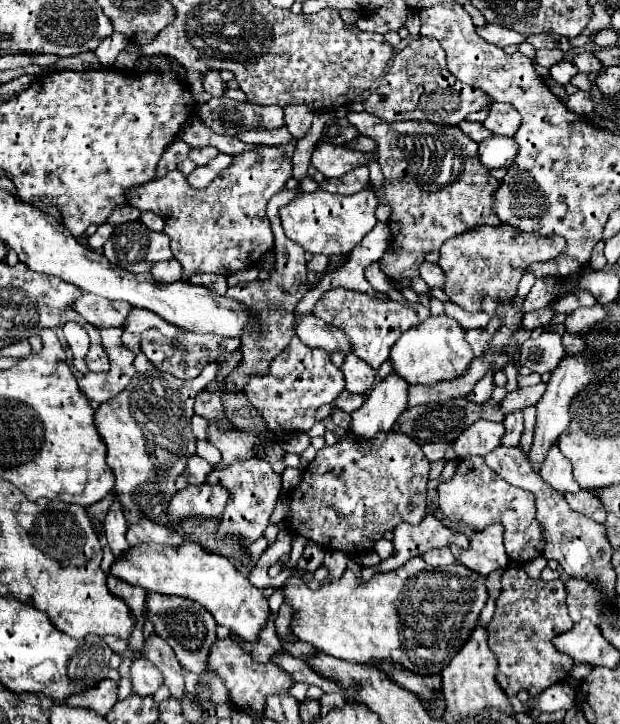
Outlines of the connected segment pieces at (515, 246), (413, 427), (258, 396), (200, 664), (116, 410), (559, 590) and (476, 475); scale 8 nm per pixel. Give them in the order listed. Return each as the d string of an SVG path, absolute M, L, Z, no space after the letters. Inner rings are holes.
M511 224L471 228L463 236L453 236L443 242L439 250L439 266L447 276L443 292L447 298L467 312L481 312L485 298L499 302L499 296L515 296L519 280L531 264L551 260L565 248L563 236L539 236L537 232L523 232Z
M467 396L455 398L455 400L445 400L443 404L421 404L415 408L407 408L403 416L395 422L395 430L407 434L411 440L417 444L427 444L427 442L453 442L467 426L475 424L477 420L493 420L501 422L505 414L501 412L501 402L497 400L487 400L487 404L471 404Z
M293 336L289 346L271 360L265 374L251 376L243 386L243 394L265 420L265 428L277 438L287 438L297 432L311 430L317 408L333 402L335 396L339 396L343 390L343 374L331 364L329 354L319 348L303 346L297 336Z
M147 592L147 610L149 618L155 624L155 632L175 650L177 660L191 672L205 672L205 658L211 644L217 640L215 618L201 604L195 604L179 596L163 596L157 592Z
M213 362L191 380L179 380L159 370L137 374L119 396L101 404L95 412L95 426L107 444L107 464L117 484L123 484L117 500L123 504L123 516L127 516L129 524L147 518L171 526L167 504L173 496L175 478L183 472L187 456L195 452L195 436L191 432L193 400L199 390L215 380L215 372L219 372L219 364Z
M521 566L507 568L503 574L503 592L497 598L497 610L487 624L489 648L497 658L497 682L507 696L515 696L519 690L527 690L531 698L539 696L545 688L569 678L573 668L571 658L557 652L551 640L573 628L573 620L567 614L565 586L561 580L545 582L533 580Z
M468 456L463 458L457 466L455 476L441 484L439 488L439 506L447 518L453 522L465 522L471 524L475 530L483 530L485 526L499 522L505 528L505 550L507 556L513 562L527 564L529 560L543 554L543 538L541 538L541 526L535 520L535 500L531 492L525 492L521 488L515 488L507 484L497 472L493 472L480 456Z

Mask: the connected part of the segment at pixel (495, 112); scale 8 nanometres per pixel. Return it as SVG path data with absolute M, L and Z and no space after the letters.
M495 102L491 106L489 116L483 122L487 130L491 130L493 134L501 134L501 136L515 136L519 124L521 124L519 112L513 106L501 104L501 102Z

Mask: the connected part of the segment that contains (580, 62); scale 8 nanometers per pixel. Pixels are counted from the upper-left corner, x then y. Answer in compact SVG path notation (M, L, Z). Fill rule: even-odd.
M581 52L573 58L573 64L579 72L585 72L585 74L591 74L591 72L597 72L603 68L603 64L591 54L591 52Z

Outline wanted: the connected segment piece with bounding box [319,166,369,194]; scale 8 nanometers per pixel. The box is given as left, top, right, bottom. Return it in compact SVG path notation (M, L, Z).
M363 166L355 168L355 172L347 172L347 176L341 176L339 180L323 180L319 188L333 194L353 194L367 188L367 182L369 182L369 168Z

